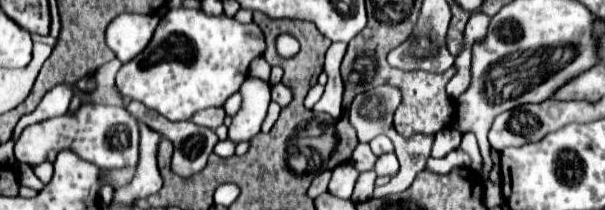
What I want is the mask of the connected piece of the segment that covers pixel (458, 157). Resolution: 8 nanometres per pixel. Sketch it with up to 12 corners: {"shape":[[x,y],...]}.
{"shape":[[455,149],[443,159],[429,159],[427,169],[449,173],[471,167],[471,157]]}

